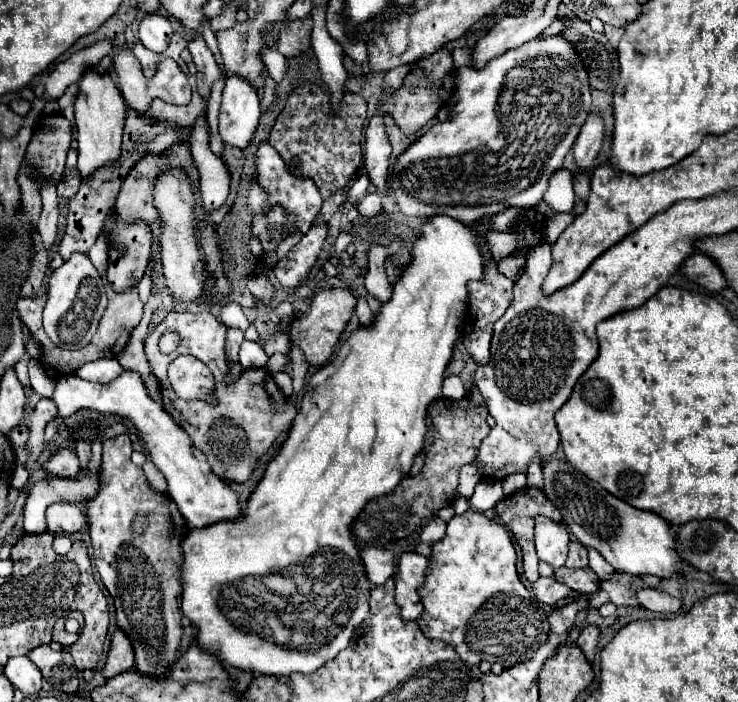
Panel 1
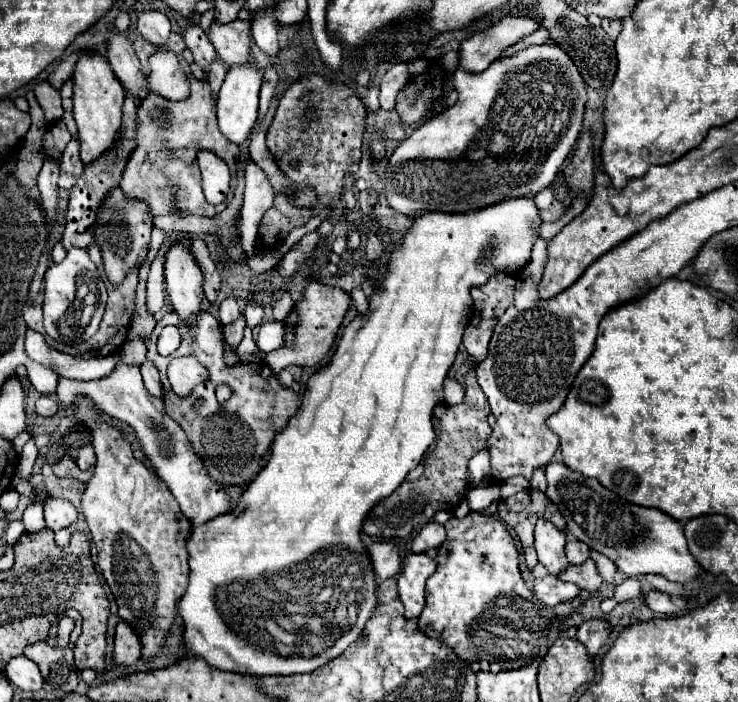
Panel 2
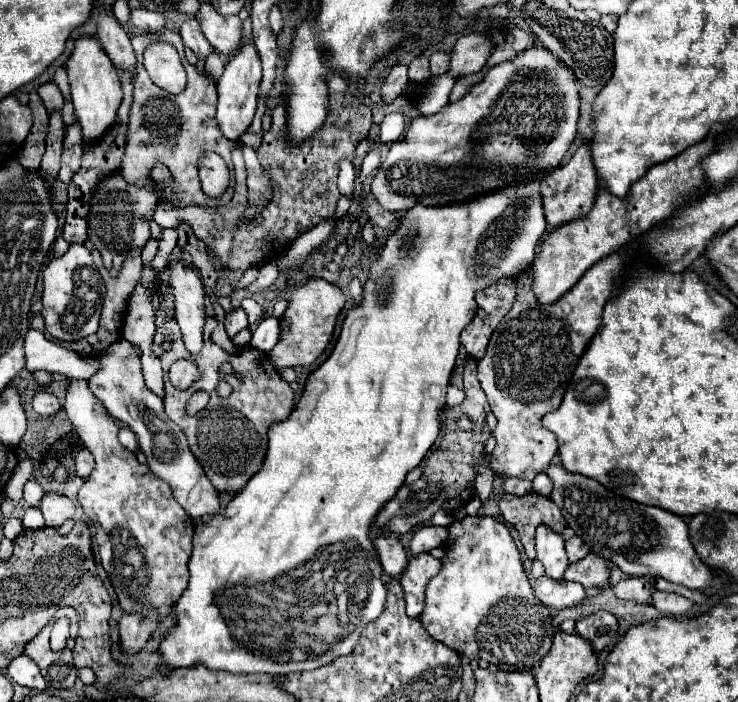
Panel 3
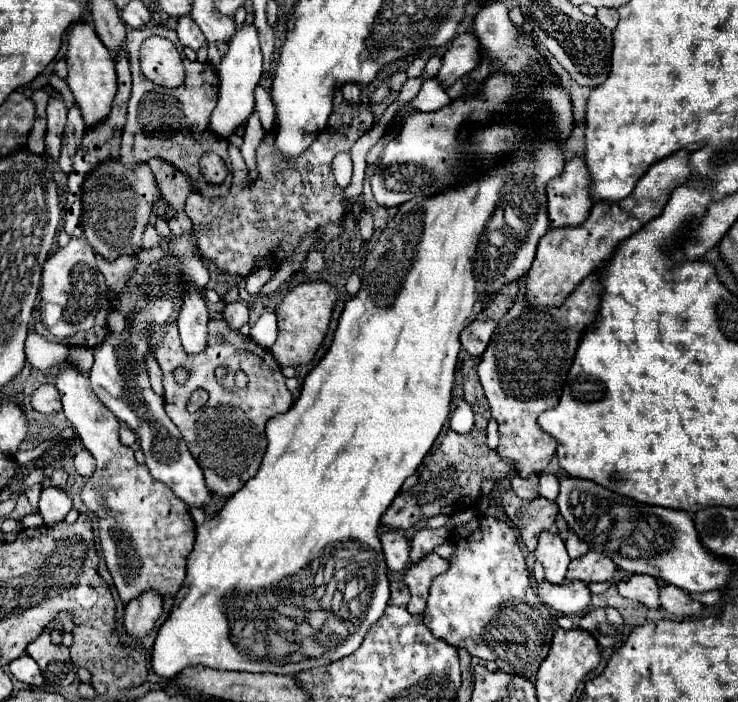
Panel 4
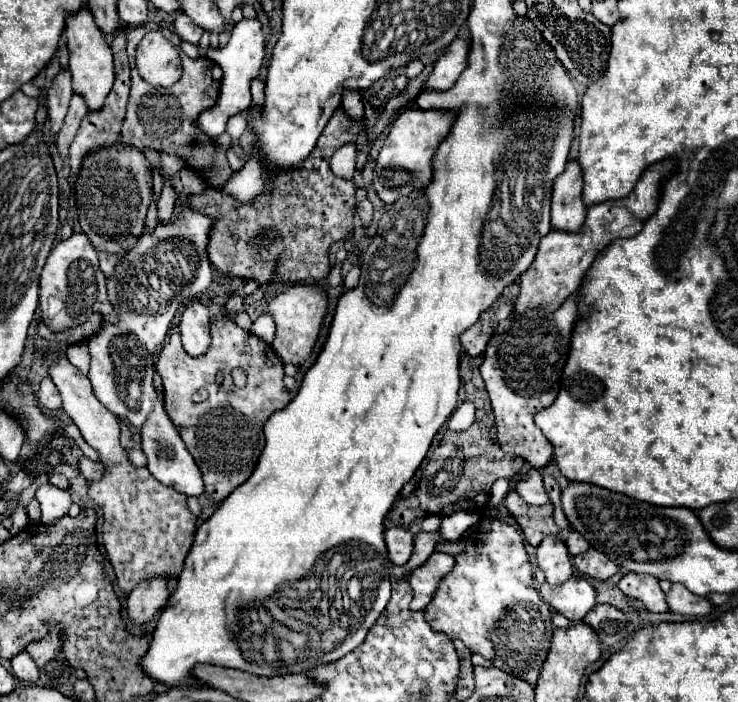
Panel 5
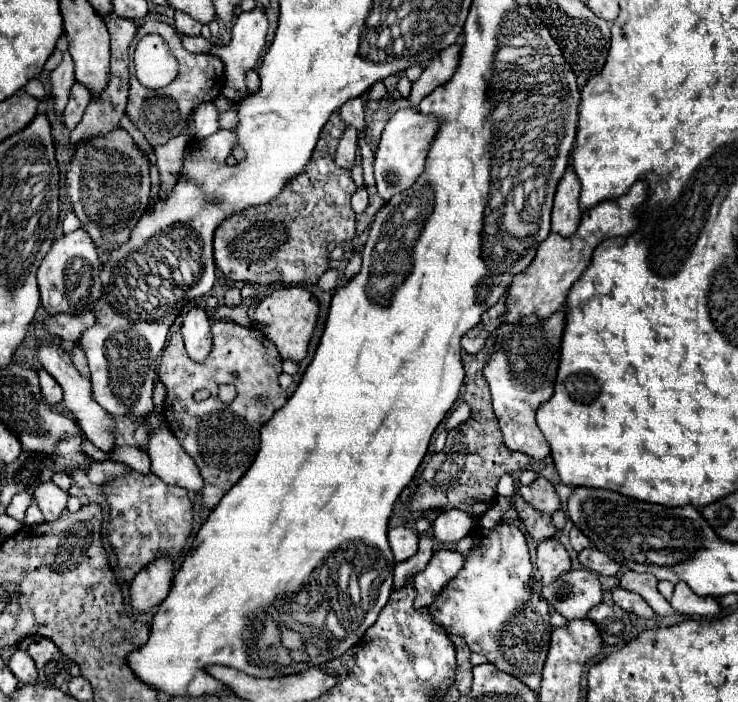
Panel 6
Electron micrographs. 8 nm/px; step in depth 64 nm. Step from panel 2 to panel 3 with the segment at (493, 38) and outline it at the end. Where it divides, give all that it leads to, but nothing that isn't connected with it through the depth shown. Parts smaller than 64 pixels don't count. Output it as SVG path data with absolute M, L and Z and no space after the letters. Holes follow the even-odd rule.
M466 34L460 36L456 46L450 52L450 68L448 74L458 78L464 74L474 74L478 72L488 56L490 56L490 40L488 34Z

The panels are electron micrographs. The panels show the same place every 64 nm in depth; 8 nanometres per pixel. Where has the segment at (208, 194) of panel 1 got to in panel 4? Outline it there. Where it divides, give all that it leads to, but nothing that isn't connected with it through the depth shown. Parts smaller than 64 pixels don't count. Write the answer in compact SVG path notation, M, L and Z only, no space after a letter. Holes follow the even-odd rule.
M206 154L202 160L200 160L200 166L202 166L202 172L206 176L208 182L222 182L226 178L226 164L216 156L216 154Z

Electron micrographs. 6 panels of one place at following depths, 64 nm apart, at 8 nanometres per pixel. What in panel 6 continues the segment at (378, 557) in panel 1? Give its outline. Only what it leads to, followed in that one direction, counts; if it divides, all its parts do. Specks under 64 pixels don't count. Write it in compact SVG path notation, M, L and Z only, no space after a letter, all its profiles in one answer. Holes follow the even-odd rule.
M398 526L398 528L392 528L388 532L388 540L390 540L390 548L394 552L394 558L396 562L402 562L402 560L408 560L410 556L416 554L416 548L418 548L418 534L406 526Z

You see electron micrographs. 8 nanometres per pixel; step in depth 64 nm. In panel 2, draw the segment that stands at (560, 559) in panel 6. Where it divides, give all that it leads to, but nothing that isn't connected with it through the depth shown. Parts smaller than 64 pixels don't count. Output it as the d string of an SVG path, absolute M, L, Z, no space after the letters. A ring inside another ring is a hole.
M540 520L536 524L534 538L536 538L534 548L538 554L538 562L542 562L546 566L548 574L558 576L560 570L568 568L568 560L564 554L564 544L566 544L564 530L558 530L548 520Z

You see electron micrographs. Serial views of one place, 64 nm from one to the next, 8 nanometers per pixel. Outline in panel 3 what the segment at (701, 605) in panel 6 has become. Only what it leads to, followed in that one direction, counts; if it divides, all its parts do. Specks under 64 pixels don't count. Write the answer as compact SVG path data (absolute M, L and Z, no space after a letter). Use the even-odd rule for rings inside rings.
M656 590L654 592L654 604L656 610L660 610L662 614L672 614L672 616L684 616L694 608L694 602L690 602L688 598L674 594L674 592L662 592Z

